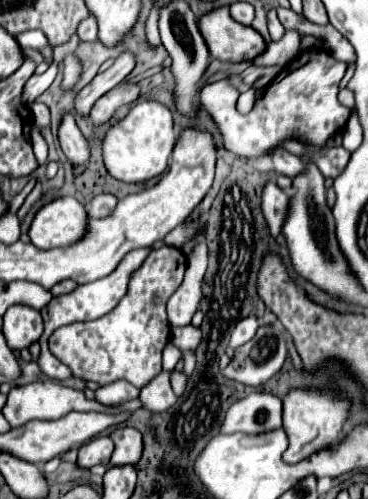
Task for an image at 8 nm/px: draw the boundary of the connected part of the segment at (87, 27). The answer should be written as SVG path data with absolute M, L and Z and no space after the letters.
M93 16L85 18L79 24L77 36L79 36L79 42L93 42L93 40L97 40L97 22L93 20Z

